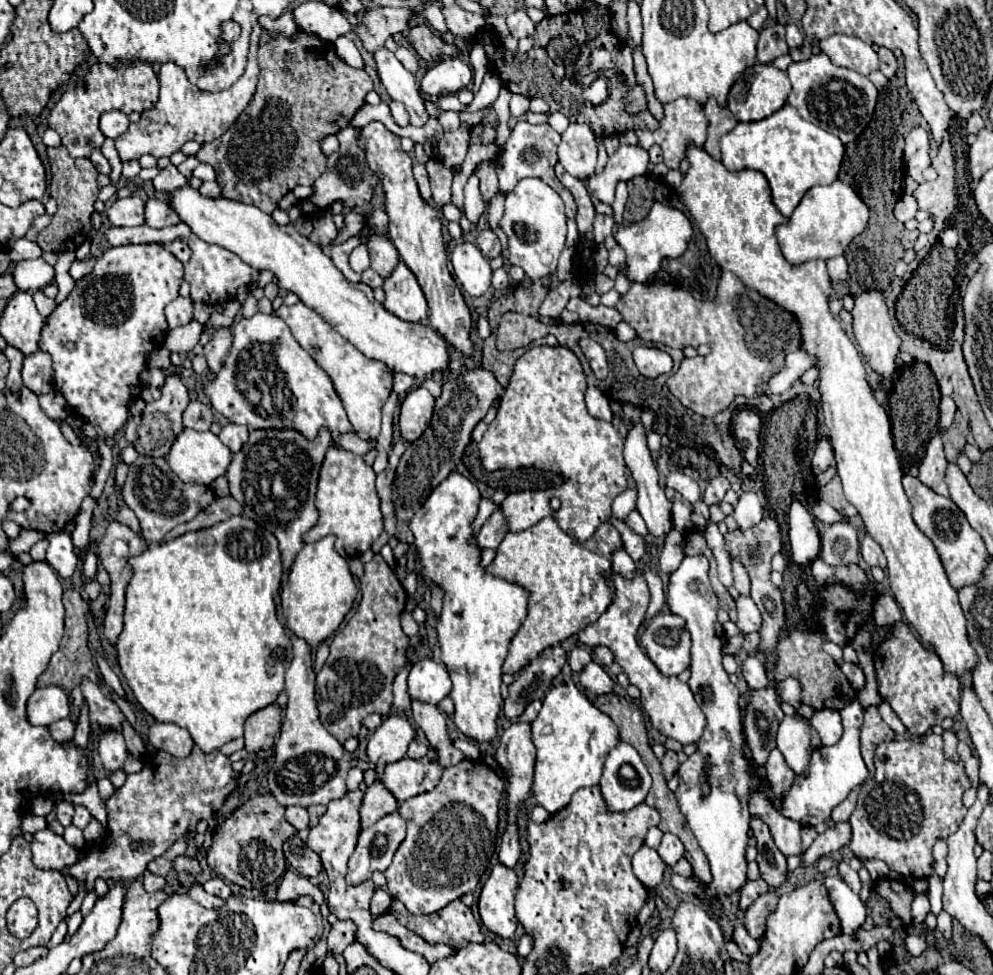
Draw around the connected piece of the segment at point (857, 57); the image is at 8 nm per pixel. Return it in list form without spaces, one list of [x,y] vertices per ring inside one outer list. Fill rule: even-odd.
[[[831,35],[819,41],[821,51],[839,67],[853,69],[861,75],[869,75],[879,69],[877,53],[871,45],[853,35]]]

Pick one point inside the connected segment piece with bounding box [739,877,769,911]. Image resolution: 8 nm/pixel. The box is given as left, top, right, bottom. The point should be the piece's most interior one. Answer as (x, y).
(751, 890)

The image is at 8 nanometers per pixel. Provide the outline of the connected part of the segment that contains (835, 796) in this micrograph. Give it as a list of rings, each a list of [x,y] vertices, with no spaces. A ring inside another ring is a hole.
[[[857,699],[841,711],[841,719],[845,723],[845,733],[839,739],[839,743],[833,747],[823,747],[823,749],[813,751],[807,773],[795,777],[795,783],[791,785],[787,795],[781,795],[783,803],[775,801],[775,795],[771,797],[771,803],[779,807],[781,815],[785,813],[789,819],[797,821],[803,827],[815,827],[817,823],[827,819],[831,815],[831,809],[839,805],[853,787],[861,785],[867,779],[867,767],[859,753],[859,729],[861,729],[863,711]]]

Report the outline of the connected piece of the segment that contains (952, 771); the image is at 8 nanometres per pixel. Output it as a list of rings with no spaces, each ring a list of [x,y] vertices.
[[[930,733],[923,739],[891,739],[879,743],[875,749],[873,783],[875,785],[861,785],[857,809],[849,819],[853,827],[849,849],[861,859],[885,861],[891,871],[903,877],[927,879],[931,875],[931,849],[935,841],[945,841],[949,835],[953,835],[959,829],[959,823],[963,823],[963,815],[967,815],[967,809],[961,803],[961,795],[971,787],[965,773],[965,763],[945,759],[941,735]]]

